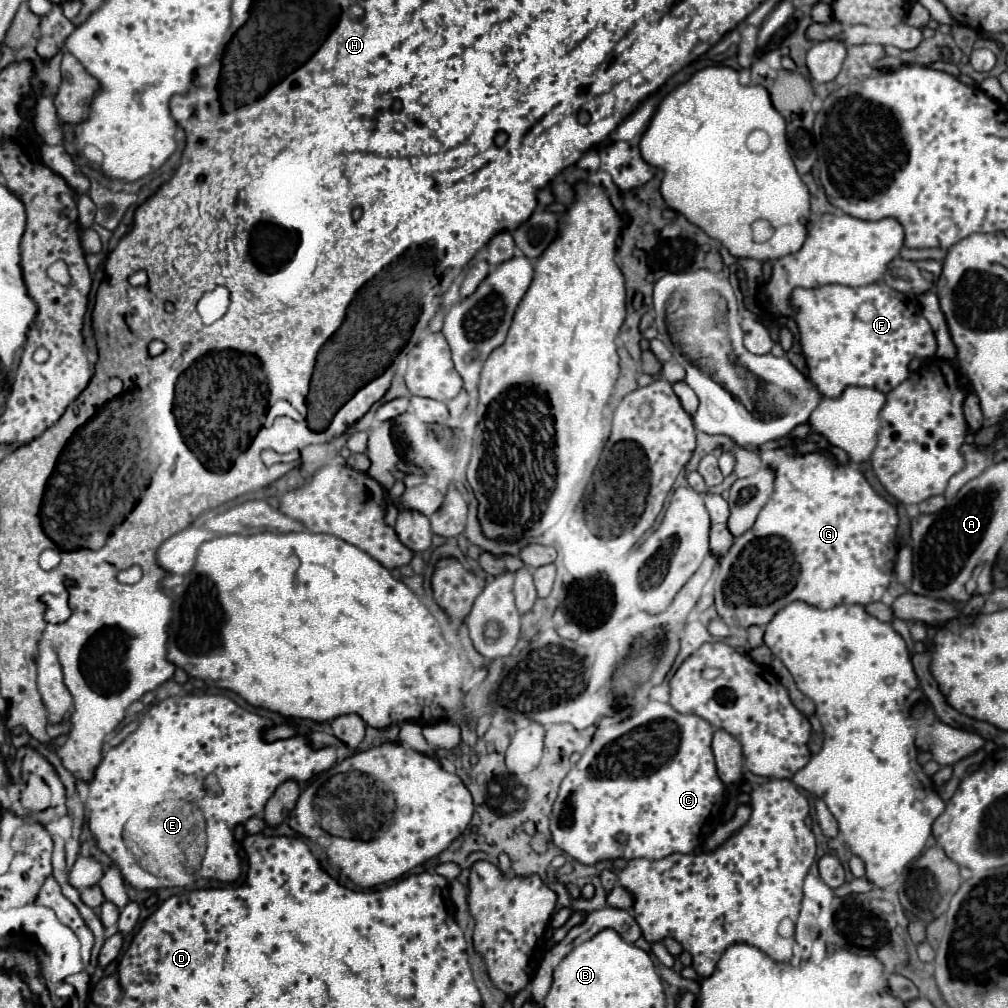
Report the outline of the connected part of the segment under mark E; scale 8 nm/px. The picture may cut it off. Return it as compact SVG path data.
M221 694L169 696L155 702L141 718L139 728L103 756L89 782L85 804L91 812L89 830L97 848L111 856L129 886L137 890L185 888L198 878L233 882L239 876L241 866L235 850L235 826L253 816L263 816L265 802L281 782L289 778L307 782L311 776L329 770L337 762L335 748L313 748L307 734L265 742L263 732L271 726L271 720L237 706L231 698Z

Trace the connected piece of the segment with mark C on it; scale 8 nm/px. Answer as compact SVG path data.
M649 702L645 708L635 712L631 718L625 718L625 722L613 722L611 726L601 728L597 732L597 736L593 738L593 742L589 744L589 748L585 750L585 754L581 756L581 760L571 768L571 772L561 782L559 796L553 804L551 826L549 826L553 844L557 848L561 848L563 852L567 852L569 856L573 856L577 862L587 864L587 866L603 862L603 860L617 860L617 858L659 860L659 858L665 858L669 854L675 854L675 852L679 852L679 854L693 852L721 822L719 816L721 816L721 804L725 798L725 784L717 776L717 768L715 768L715 756L711 750L713 734L715 734L715 728L707 720L703 720L695 714L681 714L671 704L665 704L665 702Z

